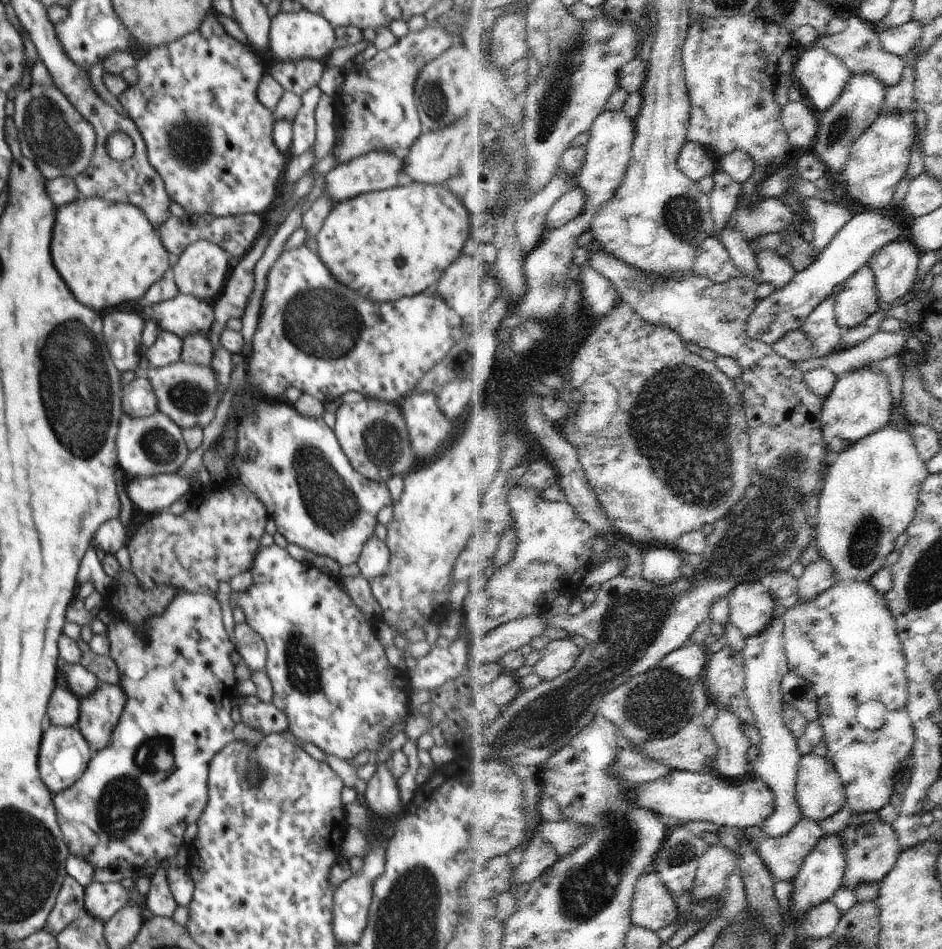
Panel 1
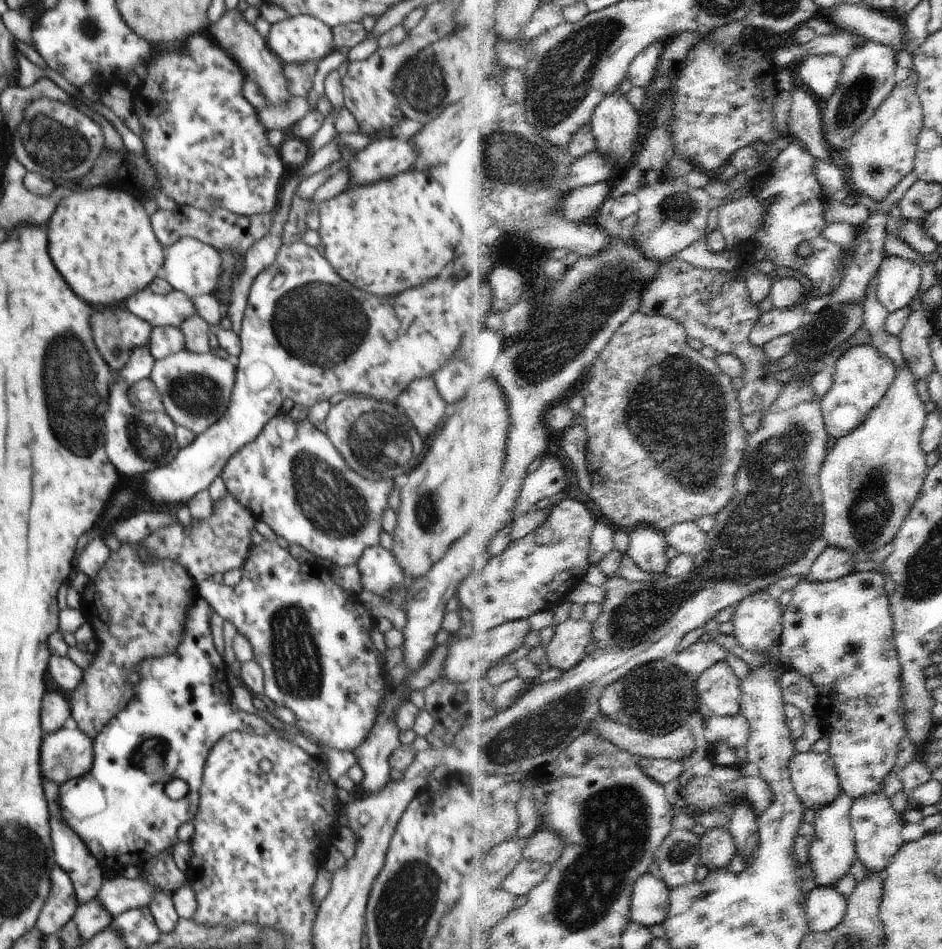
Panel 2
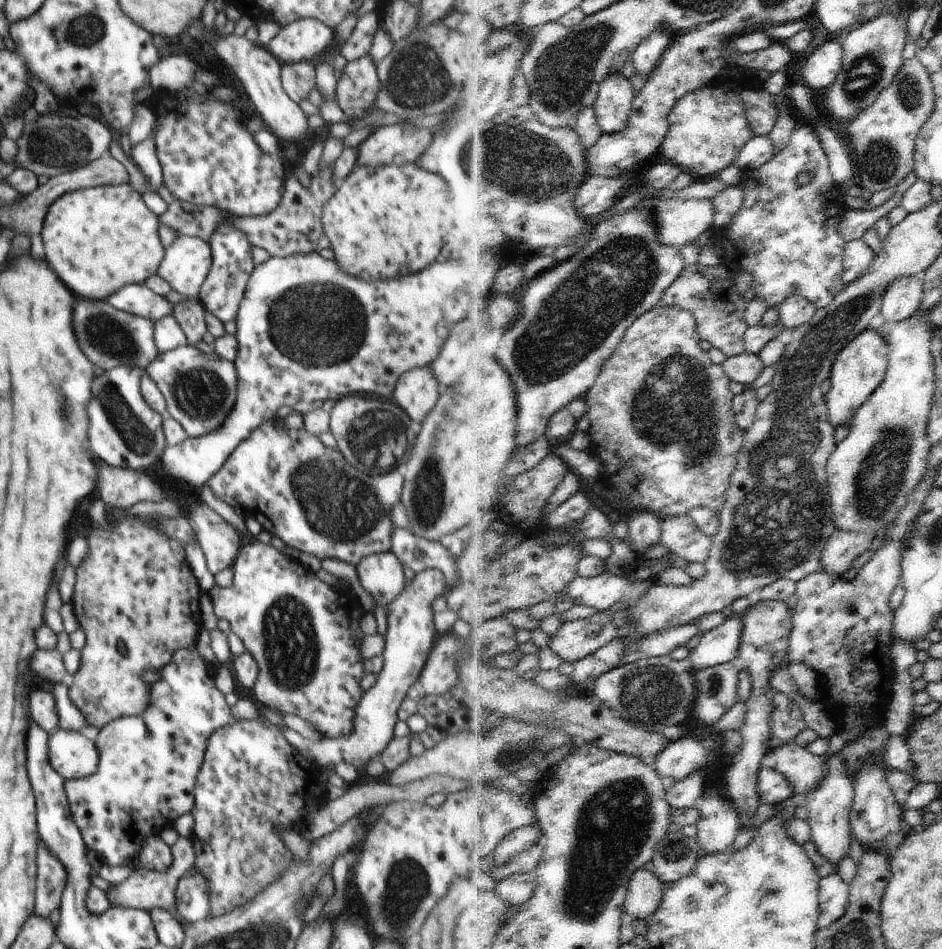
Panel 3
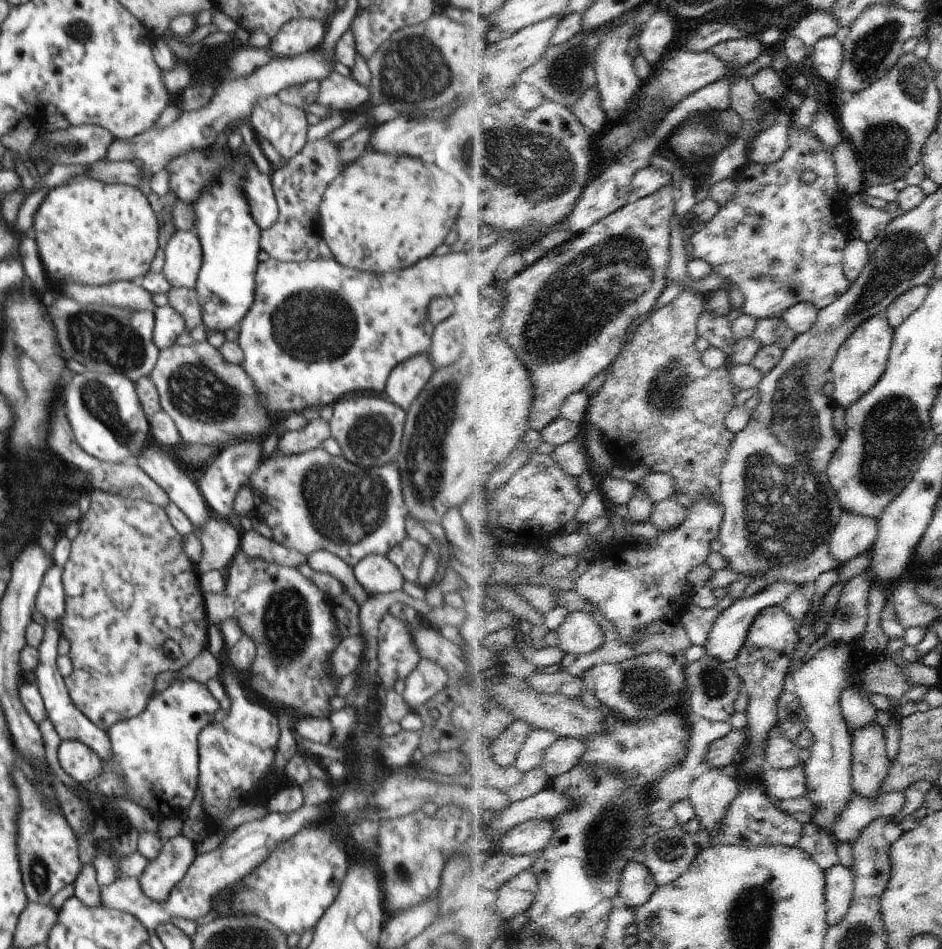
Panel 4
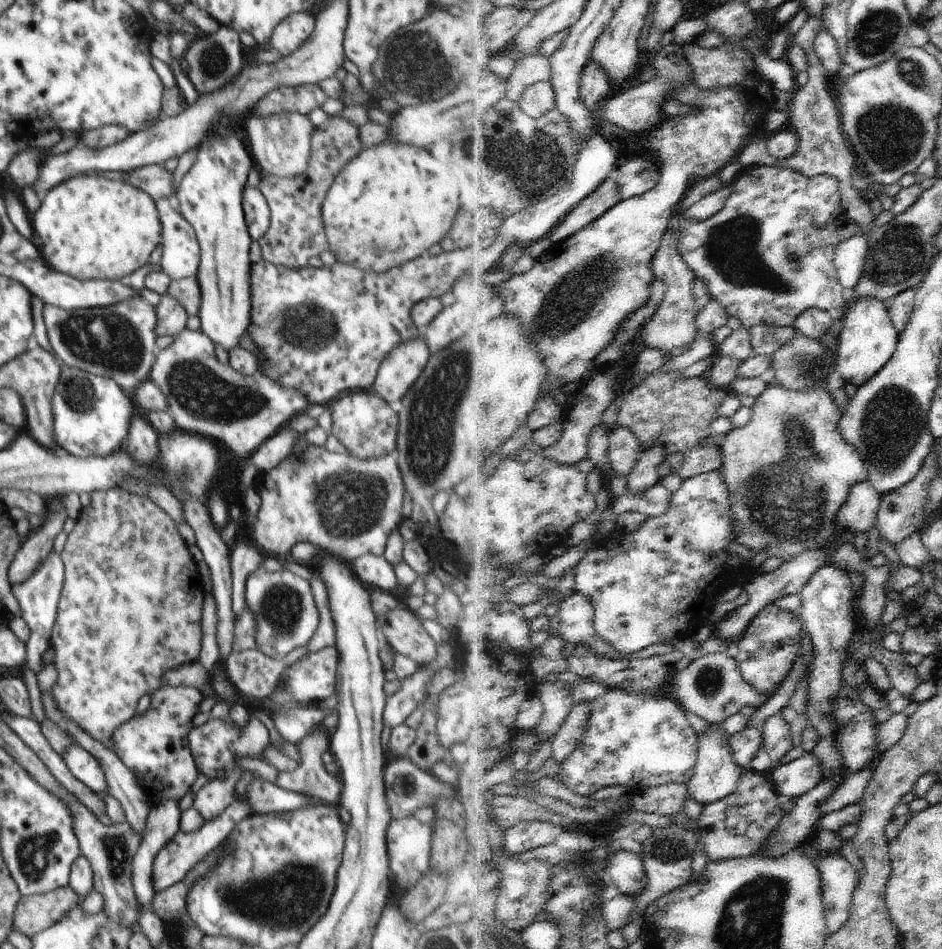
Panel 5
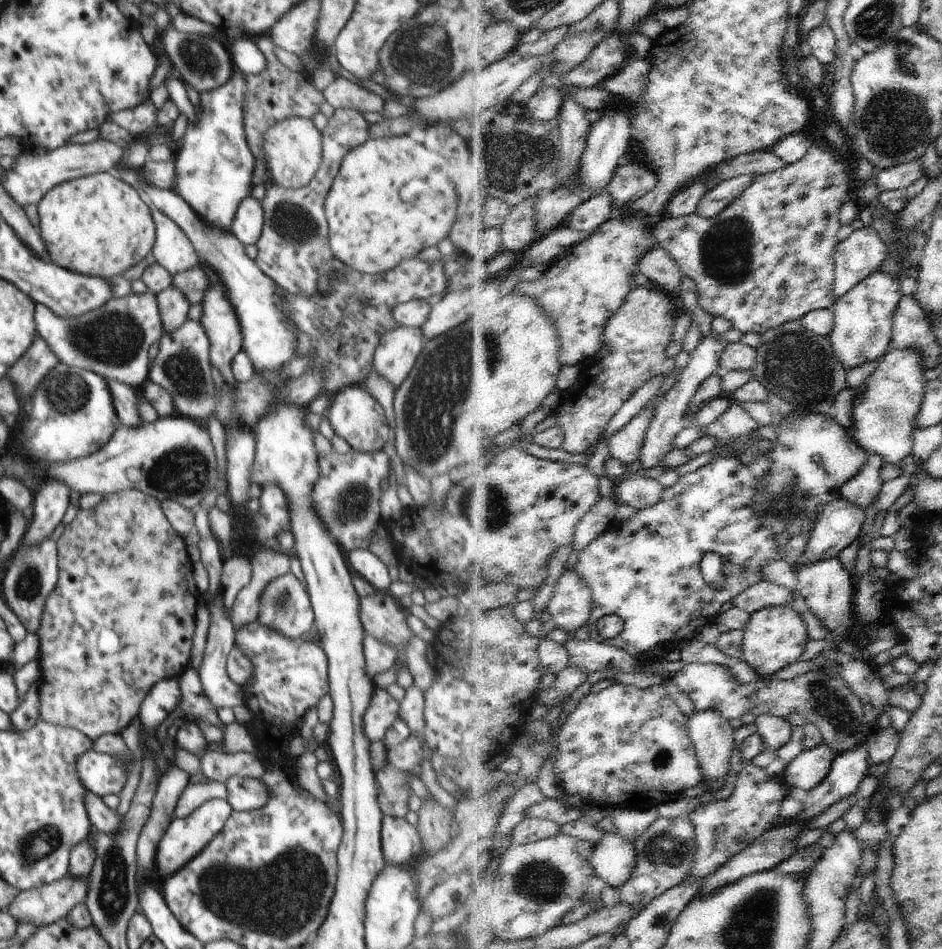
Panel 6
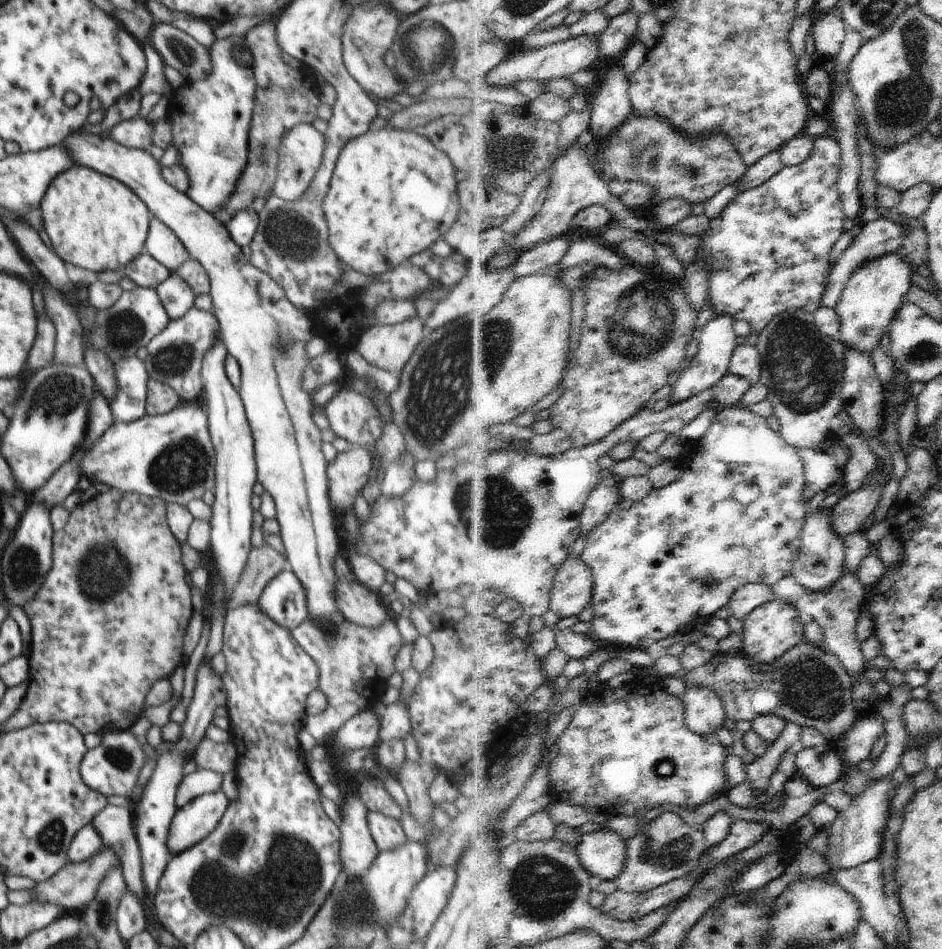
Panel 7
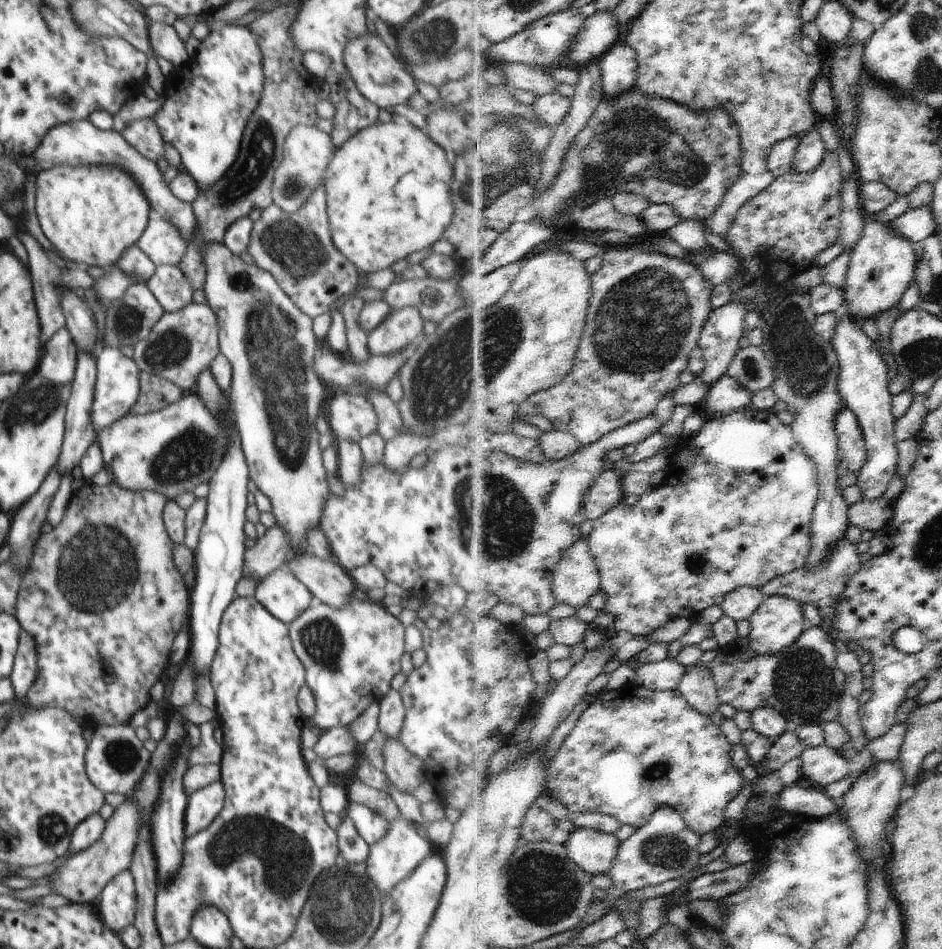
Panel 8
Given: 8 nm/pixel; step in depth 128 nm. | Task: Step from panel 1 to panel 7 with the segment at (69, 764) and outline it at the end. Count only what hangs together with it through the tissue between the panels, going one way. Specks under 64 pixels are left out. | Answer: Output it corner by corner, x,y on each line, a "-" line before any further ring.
130,730
105,732
102,744
94,749
87,749
82,759
79,771
82,780
92,790
103,794
105,797
125,796
130,797
137,783
141,768
145,765
145,752
143,746

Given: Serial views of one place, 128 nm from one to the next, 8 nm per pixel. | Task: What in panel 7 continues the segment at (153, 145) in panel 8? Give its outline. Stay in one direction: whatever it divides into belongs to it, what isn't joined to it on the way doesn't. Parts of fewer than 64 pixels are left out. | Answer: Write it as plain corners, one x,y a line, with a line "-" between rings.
137,116
121,121
107,131
107,134
110,139
122,146
149,151
153,144
151,136
154,127
155,122
150,124
146,119

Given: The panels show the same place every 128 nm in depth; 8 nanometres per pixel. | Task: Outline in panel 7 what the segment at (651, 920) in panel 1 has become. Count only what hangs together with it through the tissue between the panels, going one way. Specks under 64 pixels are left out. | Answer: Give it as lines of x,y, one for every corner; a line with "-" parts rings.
603,828
579,840
582,864
602,880
616,881
627,868
629,843
616,831

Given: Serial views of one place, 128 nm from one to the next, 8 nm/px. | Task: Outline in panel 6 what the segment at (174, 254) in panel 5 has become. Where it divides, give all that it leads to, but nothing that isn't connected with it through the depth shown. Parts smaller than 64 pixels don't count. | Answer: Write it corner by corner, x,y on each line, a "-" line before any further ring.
149,204
155,222
156,238
151,253
155,262
163,266
172,276
199,266
193,242
167,214

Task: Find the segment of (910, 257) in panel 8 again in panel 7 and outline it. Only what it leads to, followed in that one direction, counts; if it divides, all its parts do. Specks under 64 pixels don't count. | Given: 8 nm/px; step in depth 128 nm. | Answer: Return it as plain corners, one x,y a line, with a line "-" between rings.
898,251
873,260
866,266
863,266
848,283
842,300
836,308
842,319
841,334
837,339
844,343
846,348
871,353
882,344
882,340
888,334
896,315
905,305
904,302
906,302
908,292
912,290
912,274
914,274
914,270
912,270
912,266
906,262
905,258
906,256
902,254
902,251

